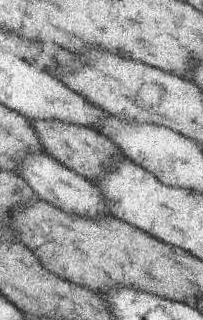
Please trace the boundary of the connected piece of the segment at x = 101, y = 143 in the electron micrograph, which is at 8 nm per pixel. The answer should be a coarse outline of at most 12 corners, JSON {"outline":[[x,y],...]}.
{"outline":[[33,121],[46,154],[100,185],[127,160],[97,129]]}

